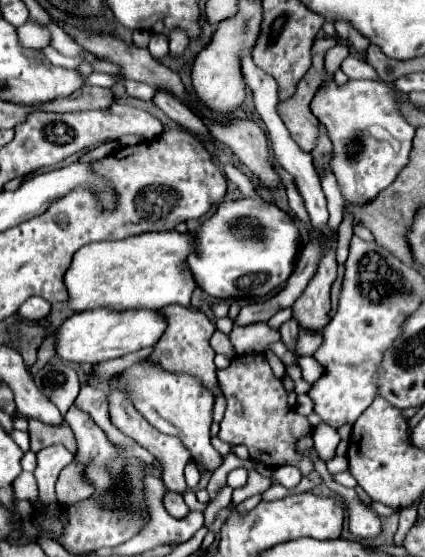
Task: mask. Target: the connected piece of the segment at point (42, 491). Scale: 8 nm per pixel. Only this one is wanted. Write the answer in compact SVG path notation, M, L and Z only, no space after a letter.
M55 444L37 452L37 468L35 468L35 478L39 486L37 508L59 512L57 500L55 500L55 482L59 472L71 462L73 462L73 454L61 444Z

